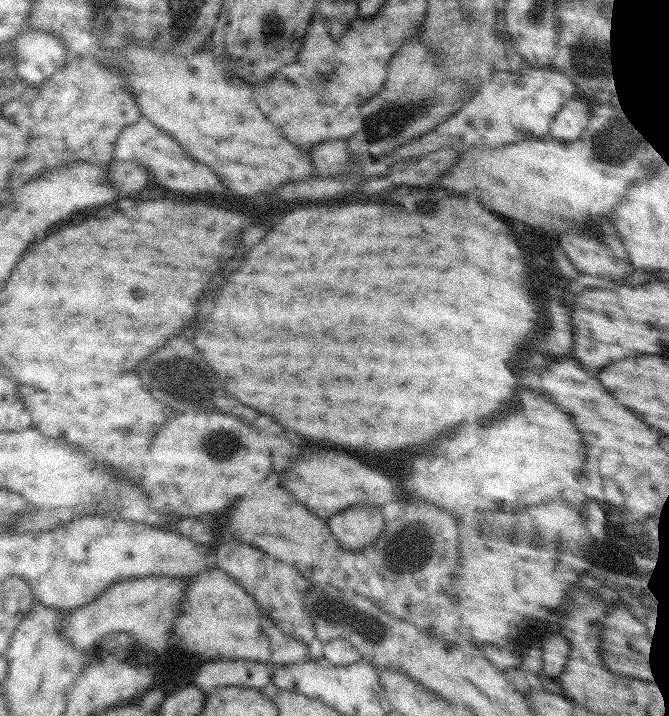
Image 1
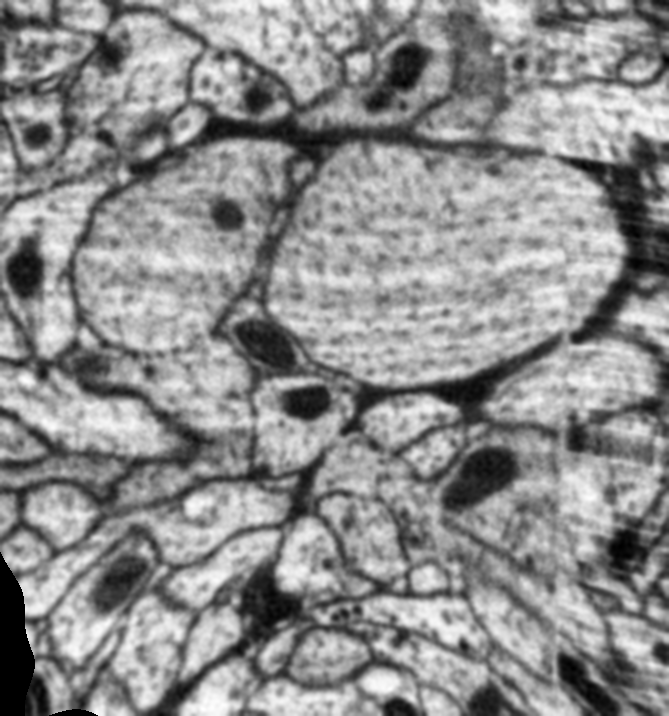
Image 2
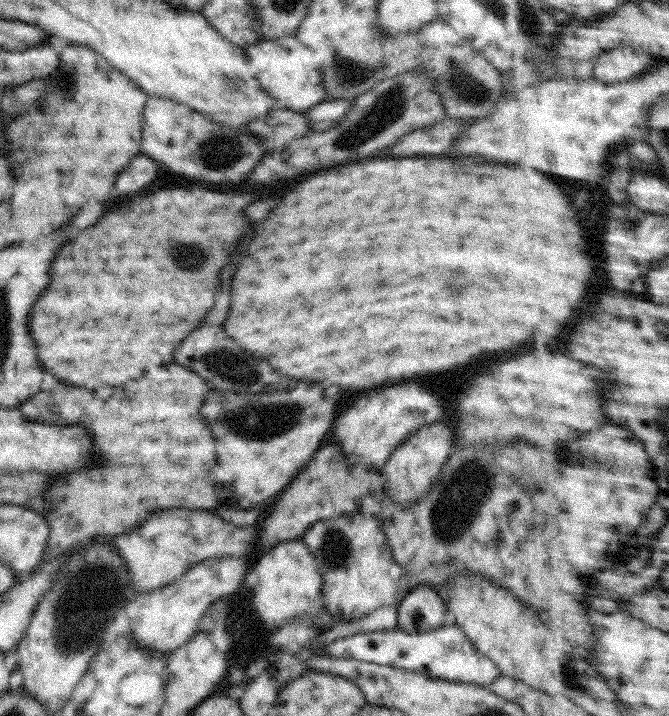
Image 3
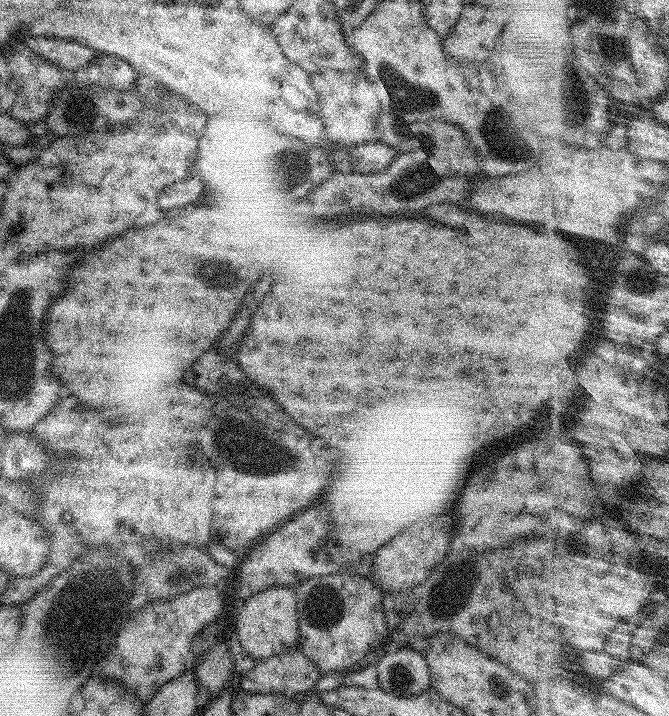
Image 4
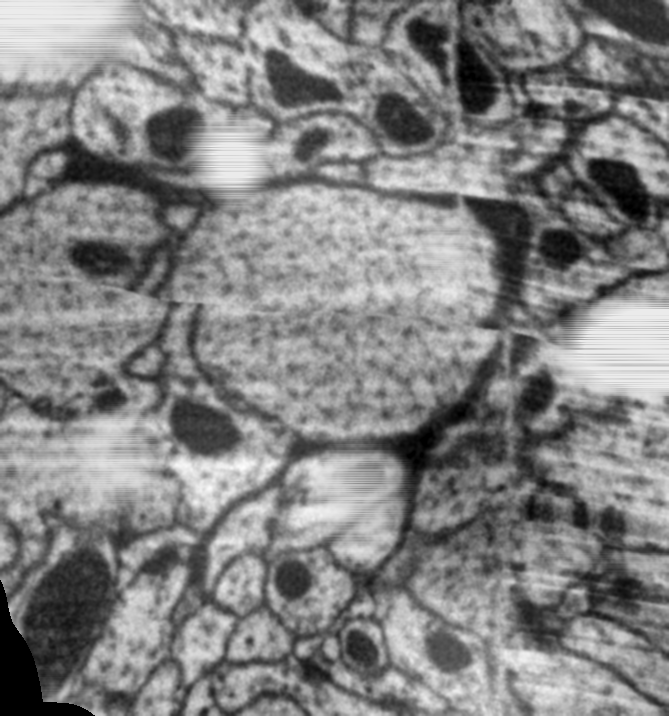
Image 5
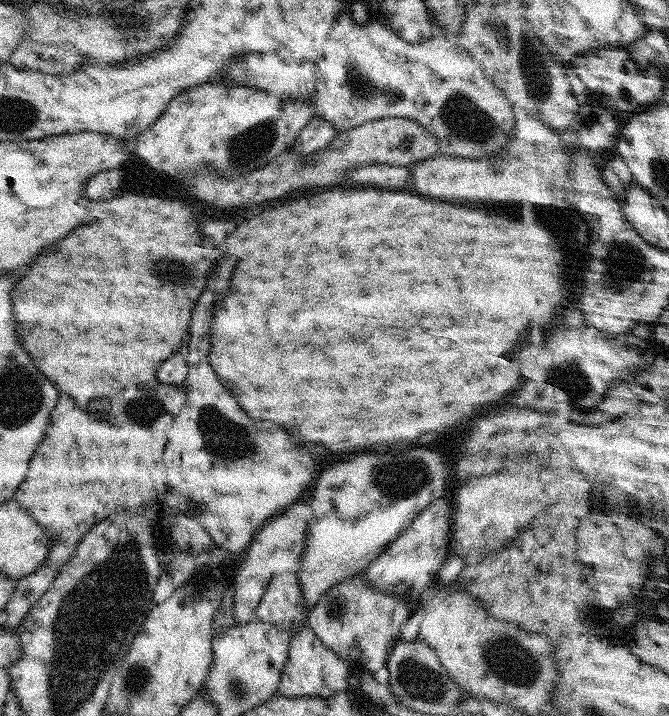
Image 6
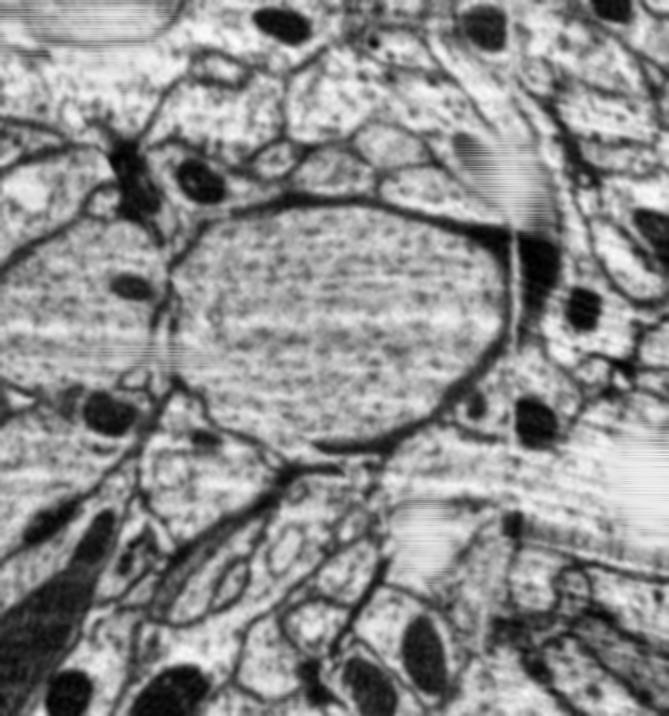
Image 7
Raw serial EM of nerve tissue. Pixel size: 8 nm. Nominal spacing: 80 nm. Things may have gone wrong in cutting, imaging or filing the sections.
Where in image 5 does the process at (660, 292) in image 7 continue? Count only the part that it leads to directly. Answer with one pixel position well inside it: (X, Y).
(590, 218)

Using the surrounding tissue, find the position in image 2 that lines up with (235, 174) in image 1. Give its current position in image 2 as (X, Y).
(293, 92)

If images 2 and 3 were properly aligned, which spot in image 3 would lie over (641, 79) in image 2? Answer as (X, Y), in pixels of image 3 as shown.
(619, 79)

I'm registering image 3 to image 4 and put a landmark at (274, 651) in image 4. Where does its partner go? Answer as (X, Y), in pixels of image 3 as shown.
(292, 604)

